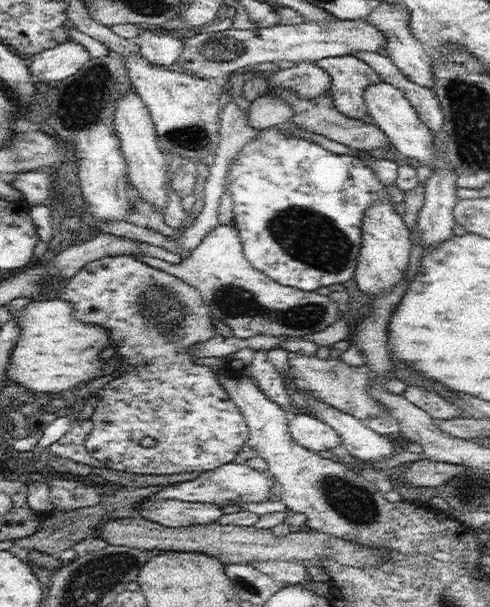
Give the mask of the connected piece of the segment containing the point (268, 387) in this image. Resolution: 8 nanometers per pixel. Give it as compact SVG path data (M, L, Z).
M255 350L251 366L245 371L272 402L278 403L283 409L288 410L294 403L284 386L285 378L277 373L273 363L268 360L268 351Z

